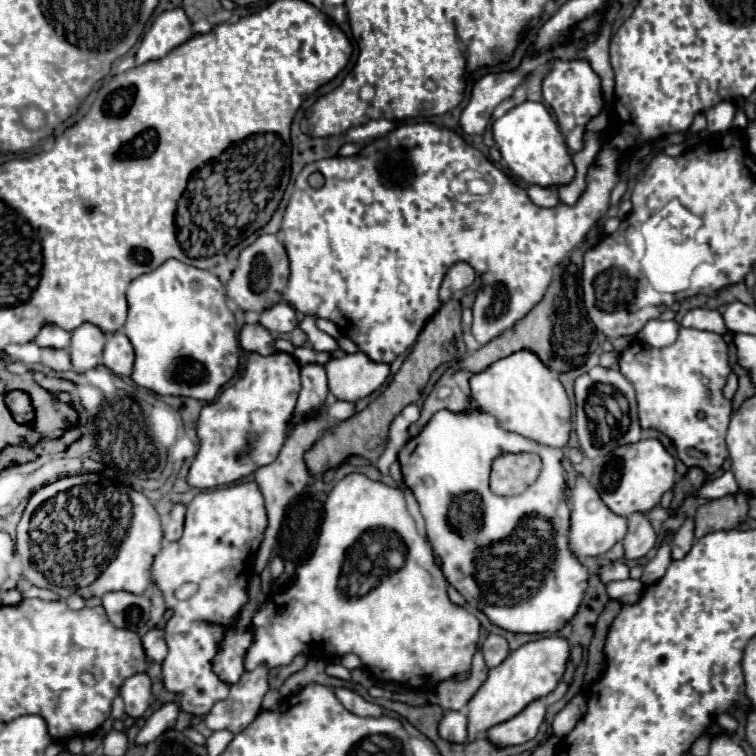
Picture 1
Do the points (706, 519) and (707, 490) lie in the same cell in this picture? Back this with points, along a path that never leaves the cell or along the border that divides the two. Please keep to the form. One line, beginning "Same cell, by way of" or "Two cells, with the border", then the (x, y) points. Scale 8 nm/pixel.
Two cells, with the border (711, 499), (724, 498), (725, 496), (736, 496), (737, 494), (743, 492)

